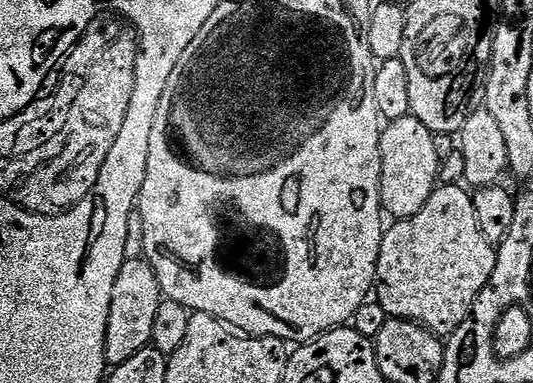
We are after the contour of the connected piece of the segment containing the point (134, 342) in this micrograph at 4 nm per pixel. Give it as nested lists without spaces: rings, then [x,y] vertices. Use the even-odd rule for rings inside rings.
[[[145,257],[127,258],[116,276],[116,284],[112,288],[112,304],[108,312],[106,361],[111,367],[124,364],[124,360],[132,360],[136,352],[151,345],[150,337],[152,324],[156,321],[156,308],[160,308],[163,300],[164,295],[156,272]]]

